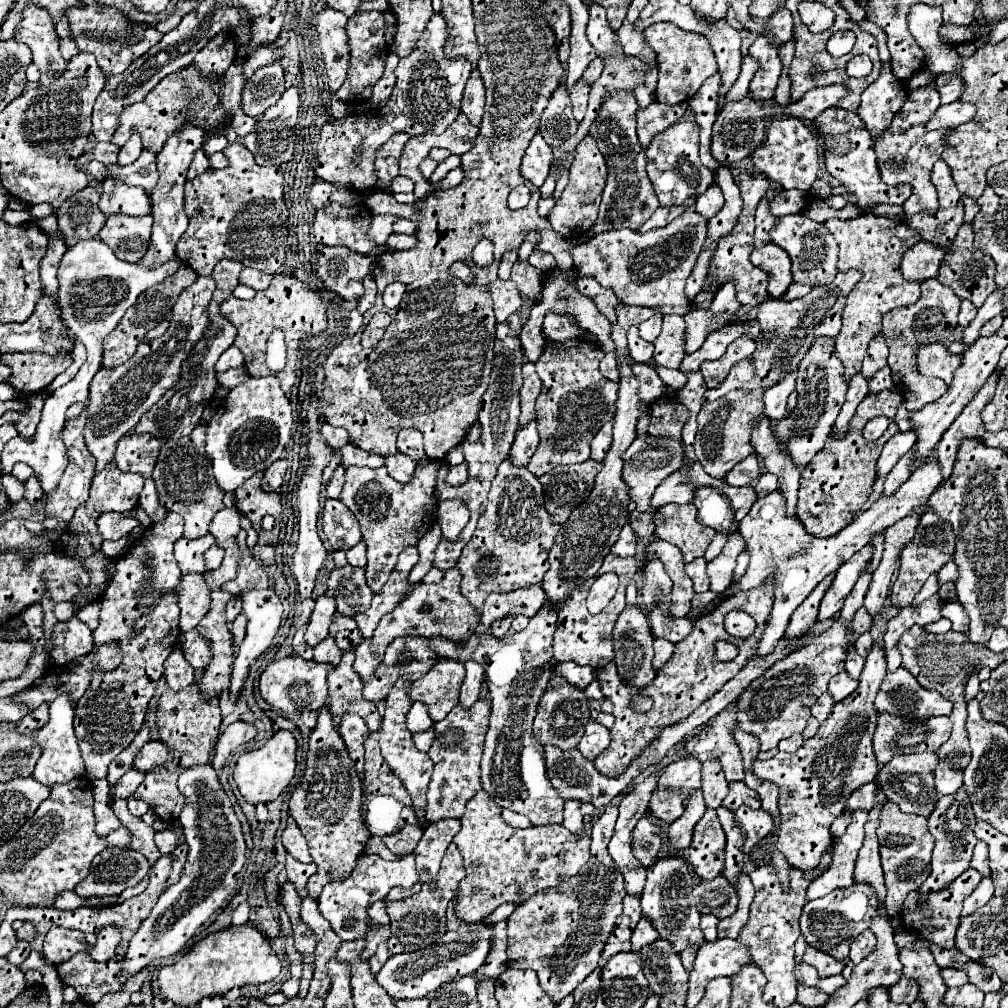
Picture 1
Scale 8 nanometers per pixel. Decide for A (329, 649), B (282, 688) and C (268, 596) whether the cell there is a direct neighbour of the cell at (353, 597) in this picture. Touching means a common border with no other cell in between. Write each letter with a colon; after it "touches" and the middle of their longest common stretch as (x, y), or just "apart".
A: apart
B: apart
C: apart

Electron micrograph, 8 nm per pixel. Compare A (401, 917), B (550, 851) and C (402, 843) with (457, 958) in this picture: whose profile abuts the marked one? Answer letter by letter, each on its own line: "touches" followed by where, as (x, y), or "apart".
A: touches (422, 948)
B: touches (471, 922)
C: apart

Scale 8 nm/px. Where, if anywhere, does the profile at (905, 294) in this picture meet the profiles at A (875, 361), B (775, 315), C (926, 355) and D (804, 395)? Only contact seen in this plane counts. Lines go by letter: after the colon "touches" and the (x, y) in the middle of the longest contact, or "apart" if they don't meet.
A: touches (866, 352)
B: touches (847, 296)
C: apart
D: touches (840, 361)

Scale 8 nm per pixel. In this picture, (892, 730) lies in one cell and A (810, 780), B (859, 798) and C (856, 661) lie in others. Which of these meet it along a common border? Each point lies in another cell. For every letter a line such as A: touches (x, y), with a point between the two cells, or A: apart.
A: touches (871, 742)
B: apart
C: apart

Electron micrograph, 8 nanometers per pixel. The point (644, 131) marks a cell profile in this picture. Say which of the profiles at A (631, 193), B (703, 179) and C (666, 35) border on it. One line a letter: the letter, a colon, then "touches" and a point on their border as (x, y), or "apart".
A: touches (636, 131)
B: touches (660, 132)
C: touches (670, 104)

